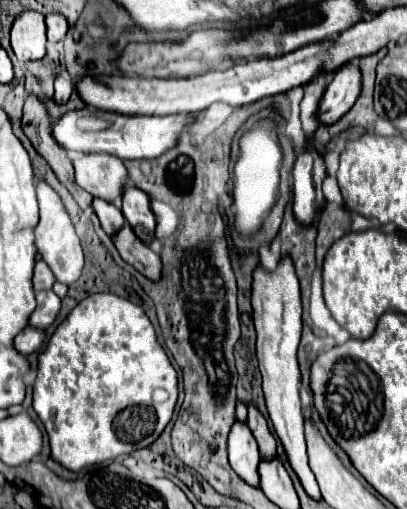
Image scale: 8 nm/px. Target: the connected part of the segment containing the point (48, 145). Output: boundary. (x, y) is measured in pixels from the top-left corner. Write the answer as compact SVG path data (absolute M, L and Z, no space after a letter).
M27 95L27 101L23 105L23 117L21 117L21 129L35 147L35 151L49 163L57 179L69 189L73 199L81 209L91 207L91 195L83 189L79 189L73 181L73 165L67 157L65 149L57 145L51 137L51 121L45 109L43 99L37 99L35 95Z

